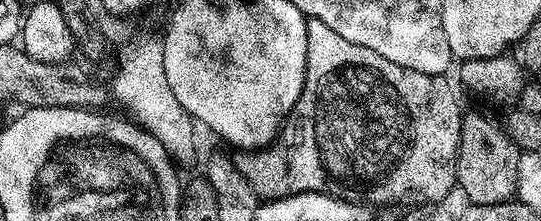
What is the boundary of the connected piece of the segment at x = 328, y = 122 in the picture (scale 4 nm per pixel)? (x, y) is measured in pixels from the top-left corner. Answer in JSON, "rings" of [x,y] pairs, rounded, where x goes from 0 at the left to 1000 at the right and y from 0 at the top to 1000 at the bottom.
{"rings":[[[567,81],[567,285],[564,290],[564,380],[549,471],[532,516],[516,602],[494,661],[477,679],[451,679],[433,701],[431,729],[438,778],[460,814],[460,851],[482,905],[499,905],[542,887],[549,873],[612,878],[621,896],[664,914],[723,914],[728,896],[745,896],[762,878],[767,896],[784,896],[789,914],[811,914],[835,855],[843,855],[841,710],[848,683],[848,620],[858,502],[848,498],[848,462],[841,448],[841,407],[826,376],[828,357],[817,335],[787,335],[763,308],[749,308],[741,290],[726,290],[726,271],[712,271],[712,253],[697,253],[689,217],[675,217],[667,199],[652,199],[638,181],[638,163],[623,163],[608,109],[593,109],[593,90]]]}

